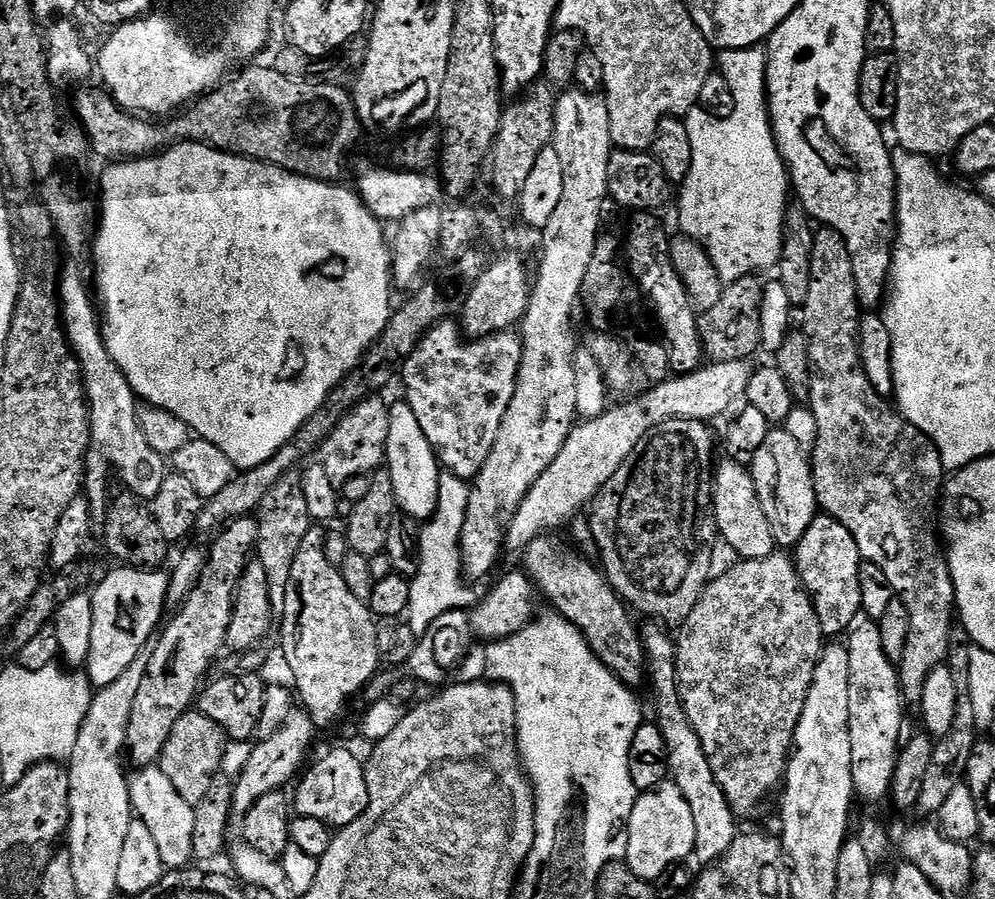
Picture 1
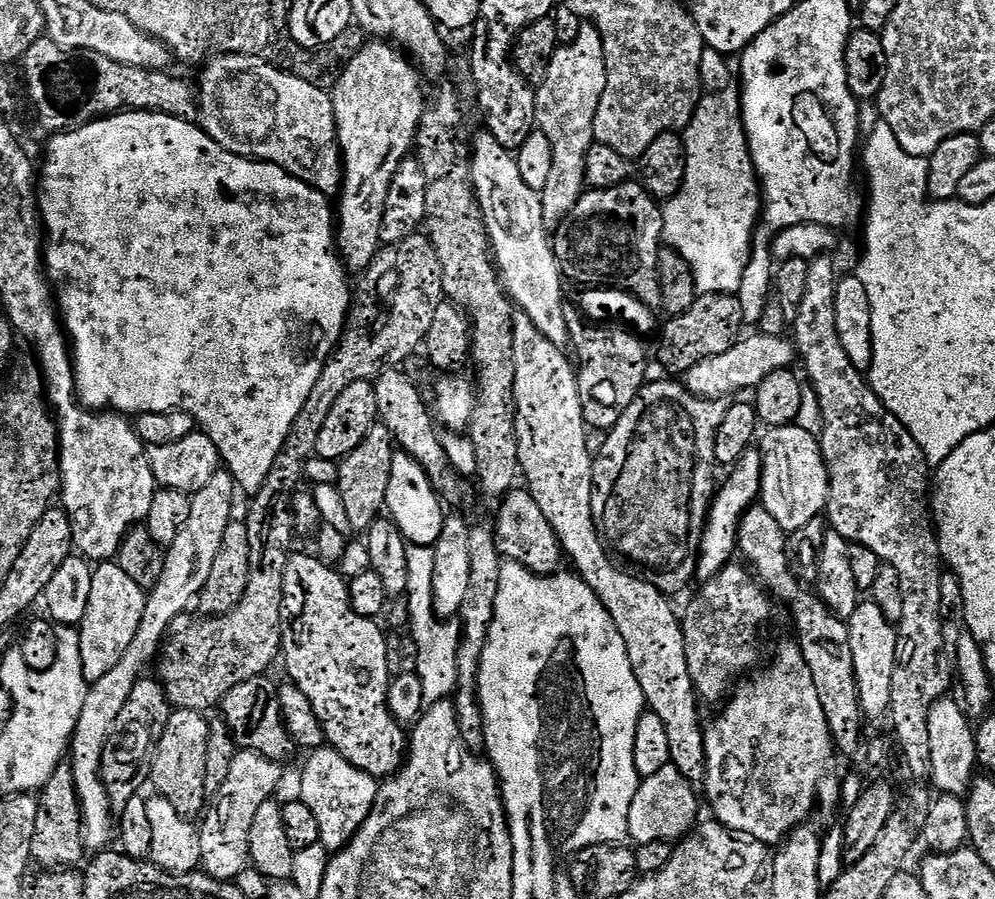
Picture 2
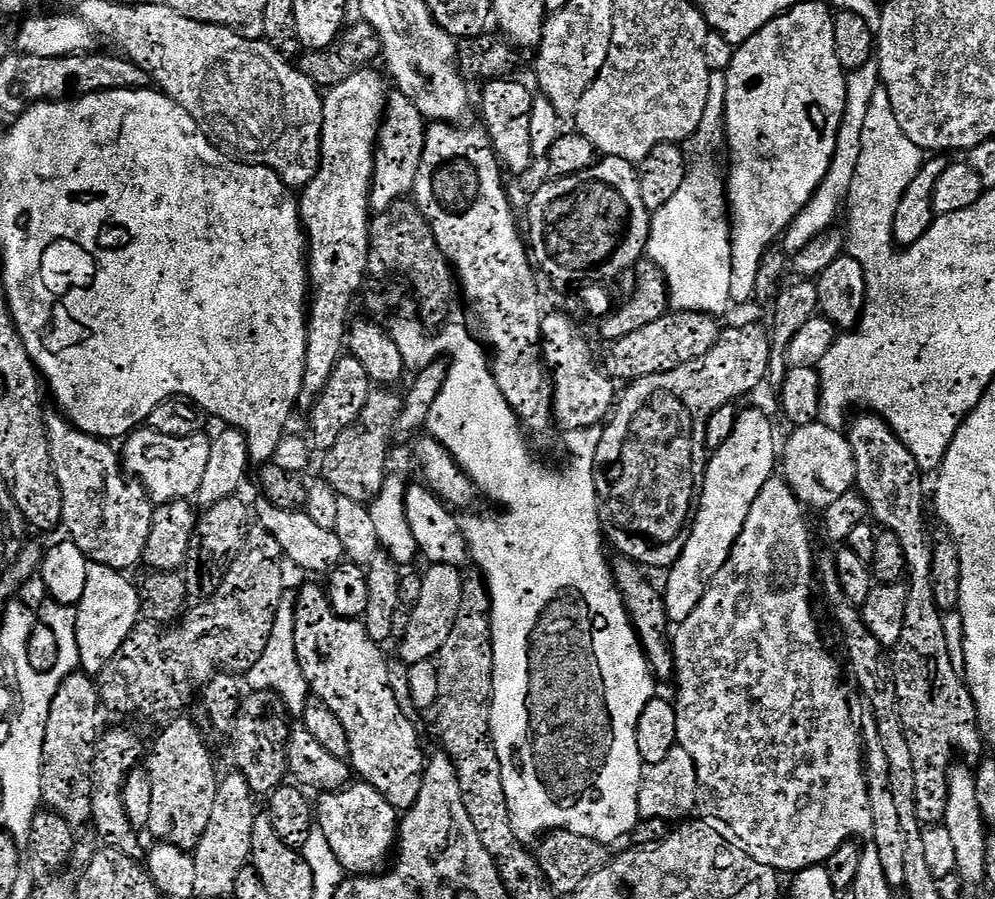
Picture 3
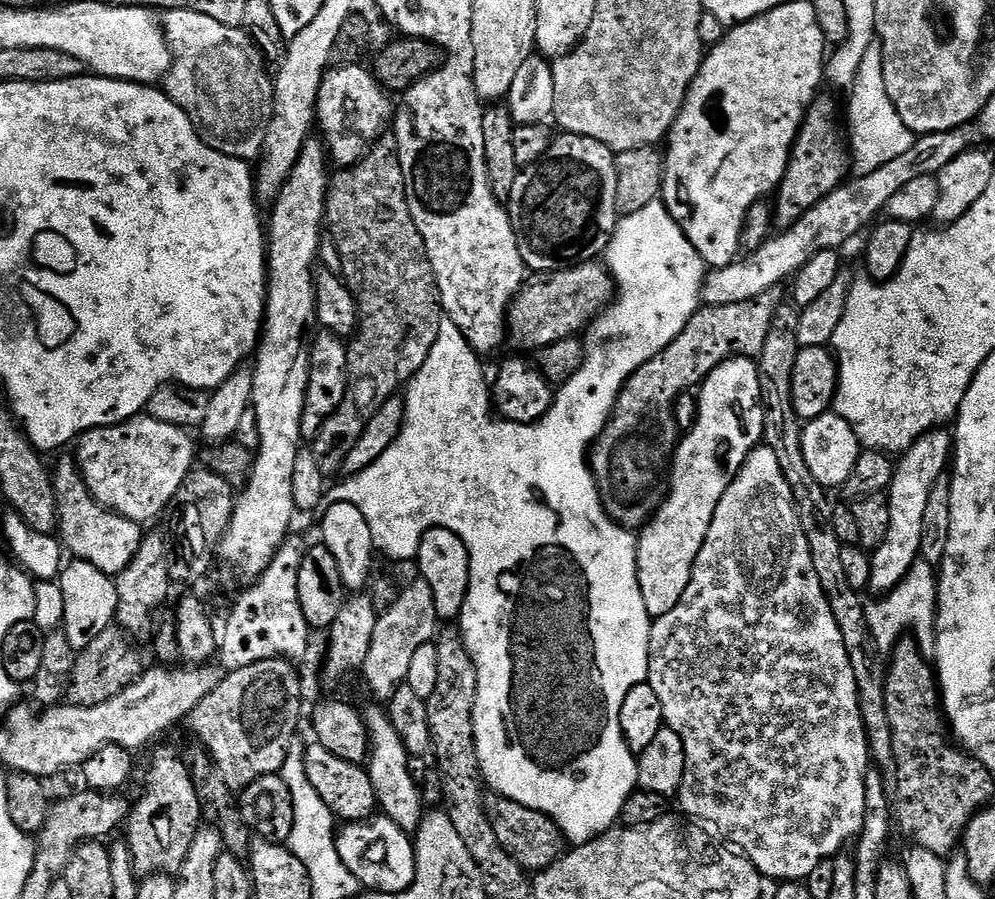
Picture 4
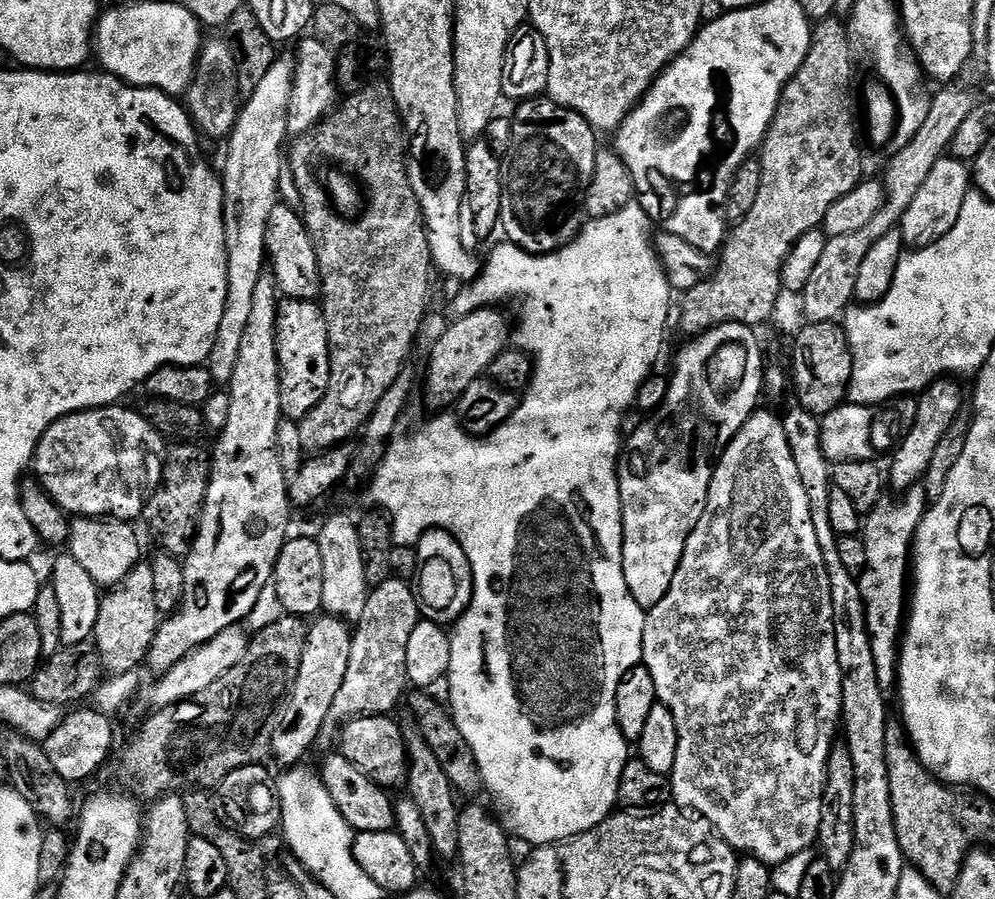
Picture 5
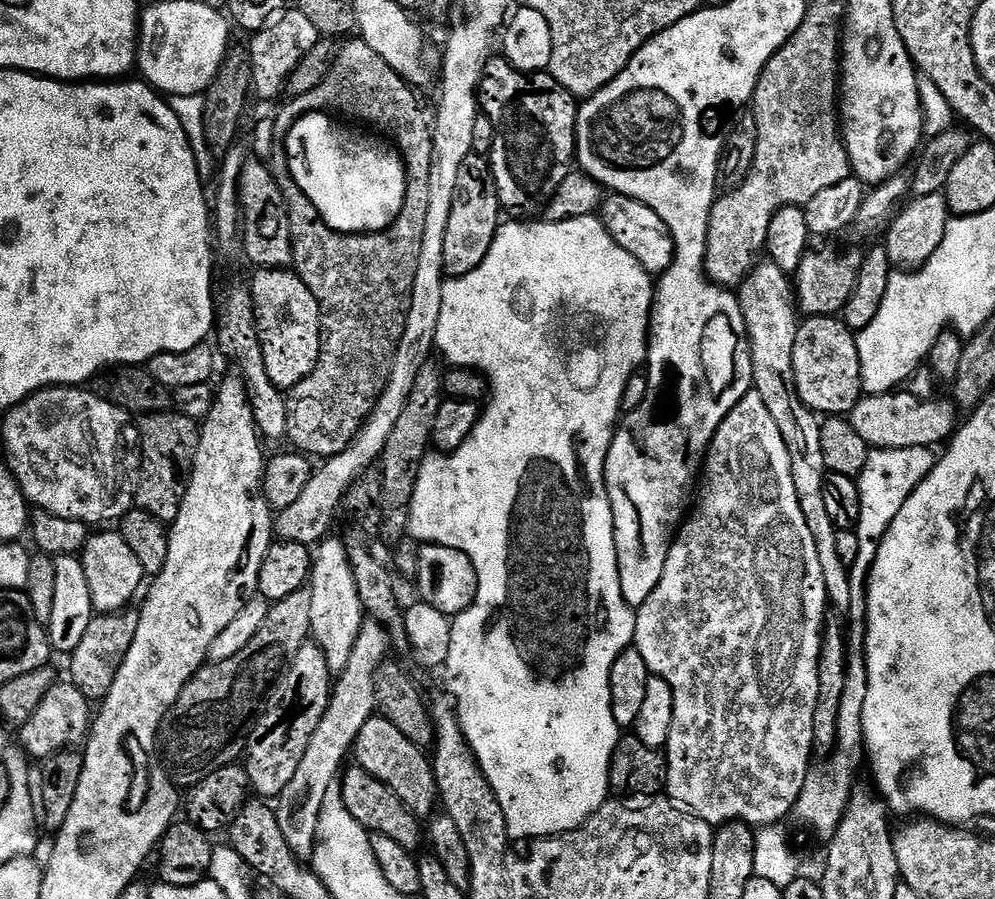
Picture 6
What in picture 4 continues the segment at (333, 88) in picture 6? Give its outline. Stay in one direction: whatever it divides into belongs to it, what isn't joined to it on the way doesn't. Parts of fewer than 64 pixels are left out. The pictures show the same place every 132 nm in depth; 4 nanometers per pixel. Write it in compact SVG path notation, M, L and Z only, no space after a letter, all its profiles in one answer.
M381 135L355 165L331 173L324 219L327 235L328 232L332 235L336 252L340 255L339 275L351 290L360 315L358 331L347 345L348 389L344 401L334 415L326 418L322 430L318 430L310 442L314 458L318 458L318 466L328 478L332 472L339 473L343 469L346 454L350 454L358 438L362 438L368 419L418 374L438 338L442 309L440 293L436 291L436 275L430 266L424 239L418 234L418 226L410 214L395 135Z

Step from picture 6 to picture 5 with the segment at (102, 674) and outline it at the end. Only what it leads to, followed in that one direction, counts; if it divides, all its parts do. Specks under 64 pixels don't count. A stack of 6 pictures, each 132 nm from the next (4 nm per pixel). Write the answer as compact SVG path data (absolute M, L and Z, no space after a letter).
M151 563L136 564L134 570L130 570L130 574L126 574L120 584L103 593L94 643L109 677L133 675L137 671L135 668L147 661L148 651L154 642L156 631L160 629L161 619Z

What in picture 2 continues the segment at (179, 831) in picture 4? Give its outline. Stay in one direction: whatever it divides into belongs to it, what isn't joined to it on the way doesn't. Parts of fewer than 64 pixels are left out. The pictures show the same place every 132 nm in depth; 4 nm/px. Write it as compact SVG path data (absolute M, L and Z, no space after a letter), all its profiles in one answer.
M185 708L175 709L171 713L169 722L166 723L161 740L157 742L156 753L151 760L151 787L156 787L158 796L170 802L180 816L191 822L195 821L195 816L199 817L206 808L204 787L209 721L205 713Z

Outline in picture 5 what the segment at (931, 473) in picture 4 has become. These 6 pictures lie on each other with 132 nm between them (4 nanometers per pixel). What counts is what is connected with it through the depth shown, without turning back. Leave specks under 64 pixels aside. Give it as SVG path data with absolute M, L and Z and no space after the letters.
M941 378L936 380L919 395L918 415L916 423L910 429L906 438L897 445L897 452L894 456L894 462L888 468L888 482L901 492L913 489L928 472L930 461L934 458L935 449L942 440L944 434L948 433L950 426L959 417L964 408L964 394L959 384L952 378Z

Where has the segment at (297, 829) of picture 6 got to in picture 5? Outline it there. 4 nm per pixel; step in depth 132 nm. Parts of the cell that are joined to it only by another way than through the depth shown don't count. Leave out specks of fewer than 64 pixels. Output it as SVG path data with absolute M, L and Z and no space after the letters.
M393 578L375 585L369 591L366 610L360 621L354 624L350 646L350 666L346 666L346 679L338 686L334 706L326 714L326 722L320 731L319 743L328 744L337 739L341 727L359 716L383 716L404 696L409 687L406 674L406 645L414 626L421 620L420 601L417 593L404 580Z

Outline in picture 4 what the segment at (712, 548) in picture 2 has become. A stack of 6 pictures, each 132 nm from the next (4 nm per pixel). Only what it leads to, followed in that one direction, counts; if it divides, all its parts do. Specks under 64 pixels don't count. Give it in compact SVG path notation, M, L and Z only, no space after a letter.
M734 356L722 362L699 385L700 401L696 404L696 425L688 433L679 437L676 450L670 461L670 471L666 476L668 493L664 501L653 511L652 519L644 525L638 536L636 546L636 569L638 582L642 590L642 602L646 602L649 616L655 618L662 614L670 614L674 606L686 594L686 586L690 582L690 574L694 570L694 562L698 558L698 550L702 550L702 542L706 542L706 534L710 530L710 522L714 522L714 512L718 510L718 502L722 502L722 494L730 486L730 482L738 474L738 470L746 462L748 455L764 438L764 406L760 398L760 369L755 359L747 356Z

